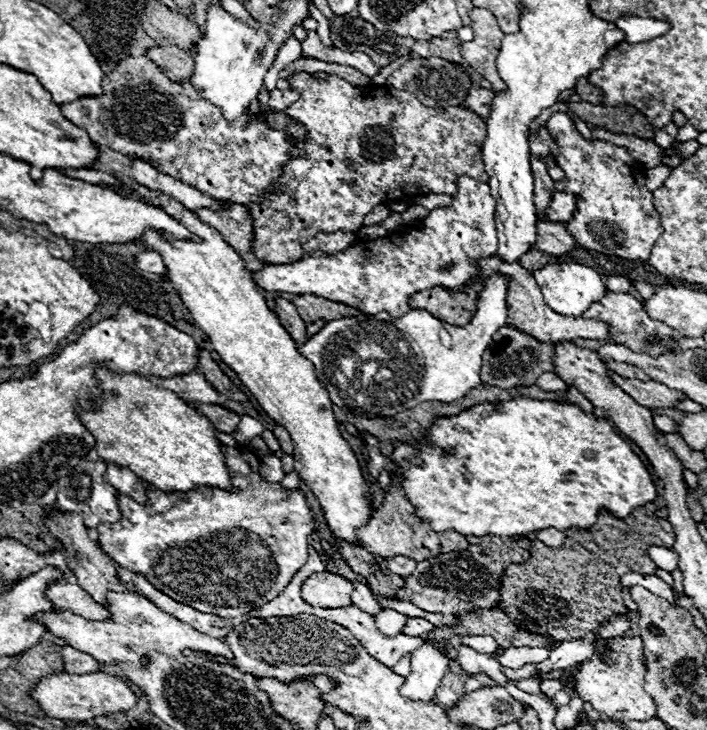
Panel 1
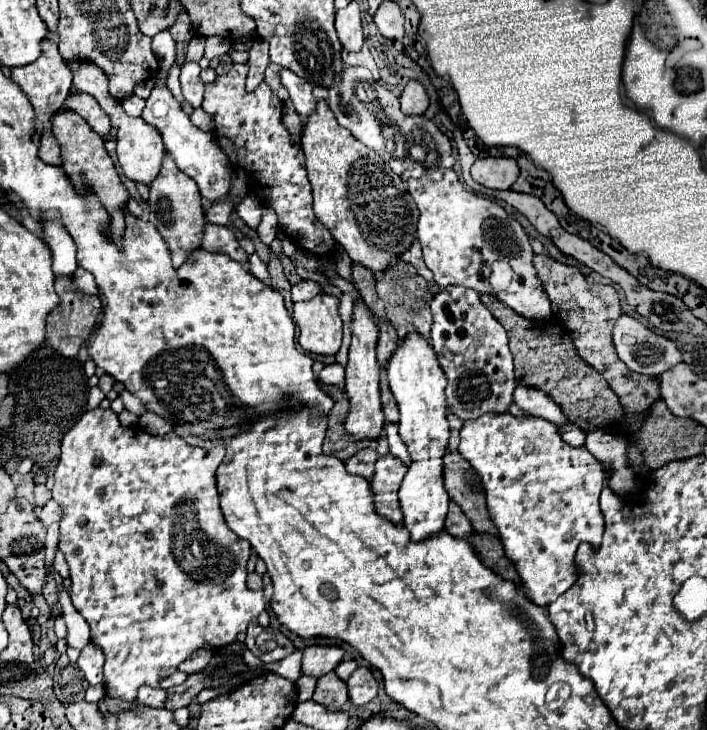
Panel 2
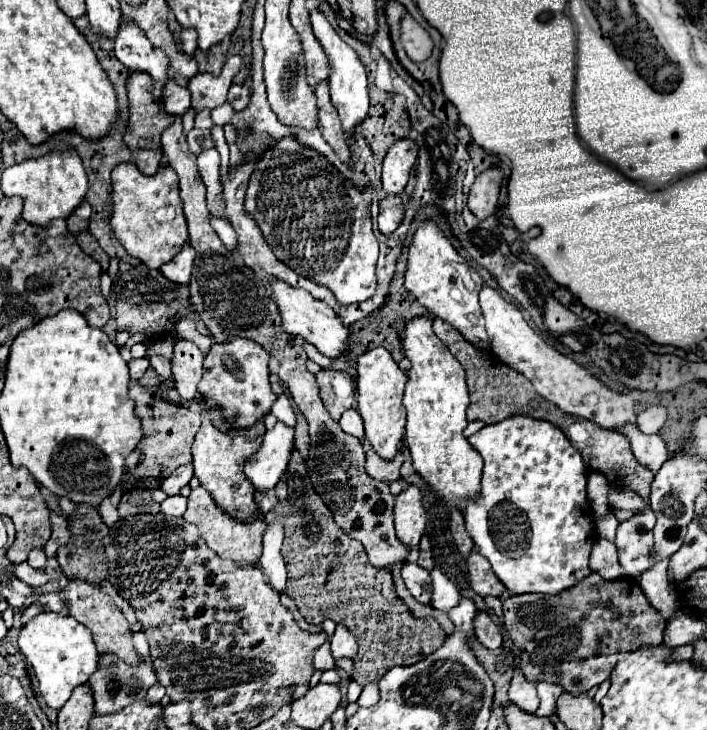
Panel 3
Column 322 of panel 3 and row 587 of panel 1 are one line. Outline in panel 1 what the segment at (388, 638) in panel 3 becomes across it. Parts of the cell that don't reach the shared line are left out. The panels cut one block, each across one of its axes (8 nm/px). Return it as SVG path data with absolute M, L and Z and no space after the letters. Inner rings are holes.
M644 506L636 508L626 520L616 520L608 512L598 516L590 532L566 530L566 540L558 548L546 548L542 542L532 542L530 560L526 564L512 564L504 572L500 588L500 608L520 628L554 636L554 640L576 640L586 636L590 628L598 628L604 618L624 612L620 578L628 572L654 574L656 566L648 556L650 546L672 548L676 540L674 528L668 520L656 518ZM576 540L606 540L600 554L590 552Z

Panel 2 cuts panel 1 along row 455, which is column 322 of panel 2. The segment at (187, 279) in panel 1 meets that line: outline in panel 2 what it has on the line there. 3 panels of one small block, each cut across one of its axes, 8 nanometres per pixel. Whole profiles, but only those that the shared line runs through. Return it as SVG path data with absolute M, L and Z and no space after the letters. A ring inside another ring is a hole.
M318 294L308 302L296 302L292 318L298 324L298 344L310 354L336 354L342 344L342 318L338 298Z

